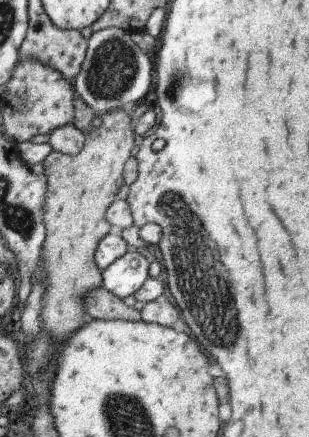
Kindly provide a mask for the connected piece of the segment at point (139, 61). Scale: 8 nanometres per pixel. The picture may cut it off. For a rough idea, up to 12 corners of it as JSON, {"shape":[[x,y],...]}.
{"shape":[[87,33],[71,86],[99,116],[149,90],[151,56],[129,33]]}

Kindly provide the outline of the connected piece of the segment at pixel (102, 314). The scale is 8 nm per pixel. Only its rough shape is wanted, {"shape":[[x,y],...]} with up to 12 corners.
{"shape":[[102,285],[84,297],[97,321],[138,322],[140,312]]}

